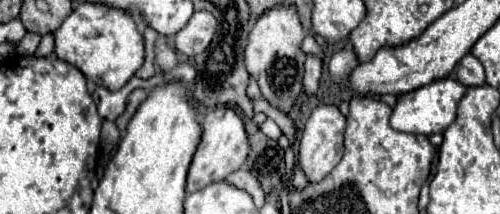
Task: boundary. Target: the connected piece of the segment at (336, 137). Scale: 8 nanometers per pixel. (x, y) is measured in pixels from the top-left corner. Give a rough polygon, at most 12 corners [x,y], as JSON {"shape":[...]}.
{"shape":[[319,104],[299,142],[299,164],[321,182],[343,156],[347,120]]}

